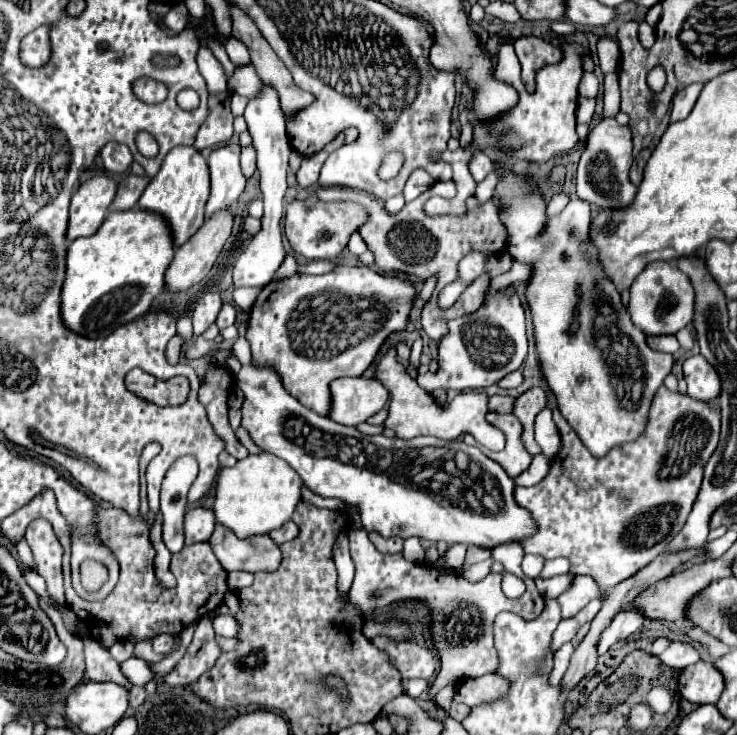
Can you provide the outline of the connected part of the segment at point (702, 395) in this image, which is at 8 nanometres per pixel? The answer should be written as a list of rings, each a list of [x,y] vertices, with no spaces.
[[[693,355],[685,359],[683,373],[689,385],[689,395],[697,401],[713,401],[719,397],[721,385],[719,385],[719,373],[715,373],[715,367],[703,359],[703,355]]]

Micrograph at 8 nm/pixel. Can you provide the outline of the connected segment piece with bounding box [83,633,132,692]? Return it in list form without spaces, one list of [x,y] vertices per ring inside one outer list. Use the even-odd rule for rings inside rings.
[[[89,633],[83,639],[85,639],[85,663],[87,663],[85,677],[95,682],[114,682],[125,685],[130,692],[132,684],[121,675],[119,663],[113,661],[109,651],[103,649],[99,643],[95,643],[95,639]]]

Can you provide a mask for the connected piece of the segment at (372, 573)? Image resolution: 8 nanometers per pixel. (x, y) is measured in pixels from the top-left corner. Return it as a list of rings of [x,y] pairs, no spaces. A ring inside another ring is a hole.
[[[365,529],[351,531],[351,557],[357,565],[355,581],[351,585],[349,597],[351,605],[359,609],[363,617],[367,617],[373,609],[383,609],[399,601],[415,601],[429,607],[431,615],[431,637],[441,661],[439,673],[433,677],[429,685],[429,699],[435,701],[437,693],[461,679],[481,677],[485,673],[495,673],[499,667],[499,657],[493,645],[493,621],[501,611],[511,611],[521,615],[523,619],[535,619],[541,615],[545,601],[537,591],[533,579],[529,579],[521,571],[523,549],[519,543],[505,543],[493,549],[493,557],[505,565],[509,573],[515,573],[527,585],[527,591],[519,599],[507,599],[501,591],[501,573],[489,573],[485,579],[477,583],[469,583],[455,571],[445,571],[439,565],[431,563],[411,563],[401,553],[389,555],[379,553],[371,541],[367,539]]]

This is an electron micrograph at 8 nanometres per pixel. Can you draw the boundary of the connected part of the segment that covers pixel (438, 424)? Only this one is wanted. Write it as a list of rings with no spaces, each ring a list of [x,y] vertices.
[[[389,349],[389,353],[381,359],[377,367],[377,379],[389,389],[391,395],[391,409],[389,417],[385,421],[385,427],[393,429],[399,439],[411,439],[419,435],[433,435],[439,439],[453,441],[463,433],[470,433],[482,447],[491,451],[501,451],[505,447],[505,437],[498,428],[493,427],[486,420],[487,411],[489,411],[489,395],[483,391],[467,391],[459,393],[449,405],[439,407],[437,401],[425,393],[415,379],[407,375],[407,369],[397,363],[397,353],[395,349]]]

